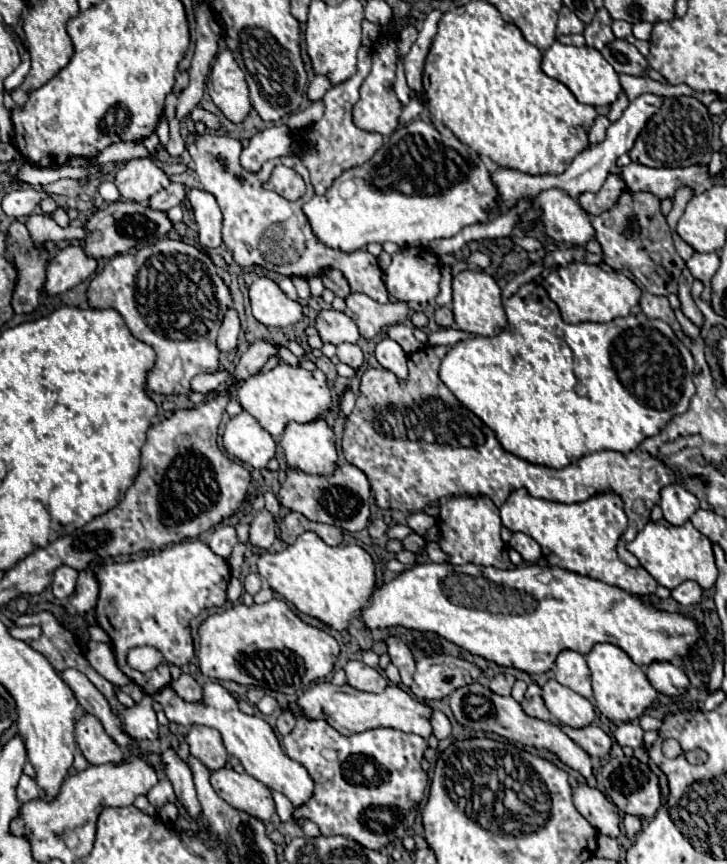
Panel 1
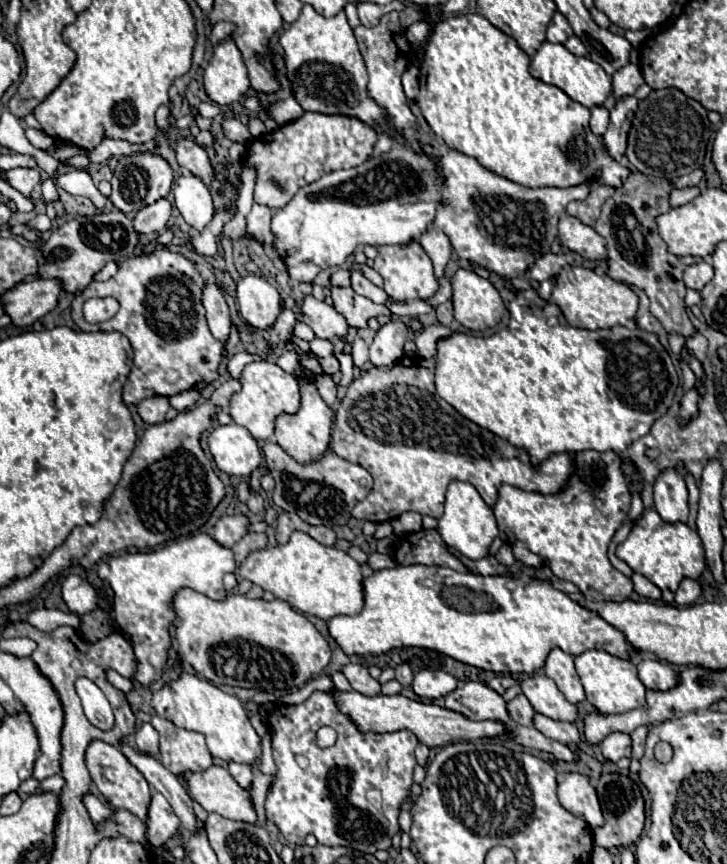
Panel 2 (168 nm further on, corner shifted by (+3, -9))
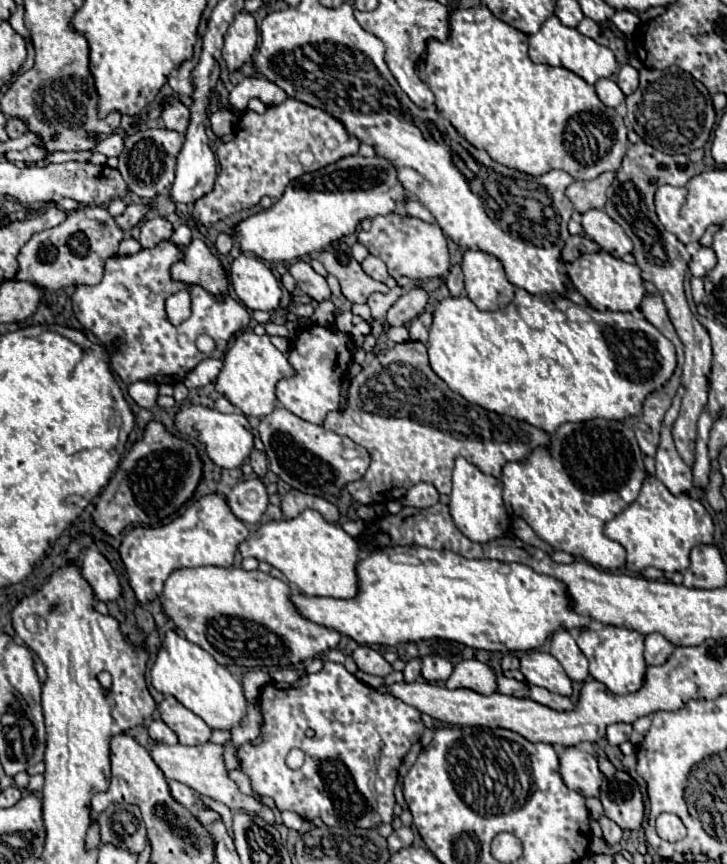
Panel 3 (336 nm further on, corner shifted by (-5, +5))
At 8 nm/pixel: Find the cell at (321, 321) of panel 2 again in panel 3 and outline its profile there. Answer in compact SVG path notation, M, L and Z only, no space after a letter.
M299 260L295 264L291 264L289 268L291 276L297 280L297 288L311 296L315 302L325 302L325 300L333 300L333 294L329 290L329 284L325 282L323 276L319 276L307 262Z

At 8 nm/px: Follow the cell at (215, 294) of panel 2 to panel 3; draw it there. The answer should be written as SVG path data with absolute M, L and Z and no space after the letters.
M191 240L185 248L185 258L171 268L171 276L187 284L203 286L215 300L229 296L227 272L203 240Z

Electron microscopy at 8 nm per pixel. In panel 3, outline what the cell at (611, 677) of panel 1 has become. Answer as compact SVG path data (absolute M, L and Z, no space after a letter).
M605 626L599 630L581 630L577 638L577 646L589 660L589 672L597 682L603 682L613 694L631 694L643 686L643 674L647 672L647 664L643 660L643 636L639 632Z

